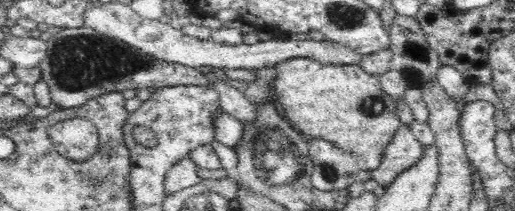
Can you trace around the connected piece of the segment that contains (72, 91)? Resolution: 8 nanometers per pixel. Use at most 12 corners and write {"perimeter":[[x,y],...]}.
{"perimeter":[[84,25],[47,41],[59,108],[103,93],[214,77]]}

